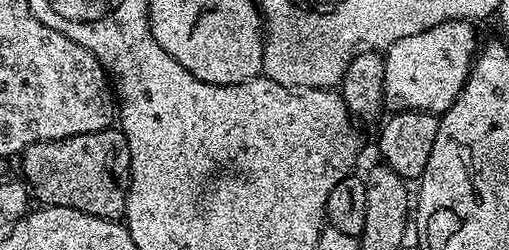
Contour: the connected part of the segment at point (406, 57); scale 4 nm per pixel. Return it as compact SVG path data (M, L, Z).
M443 21L418 35L406 35L389 45L384 57L384 103L389 110L417 109L423 113L442 115L458 99L462 87L468 81L472 63L478 56L476 33L469 22Z

